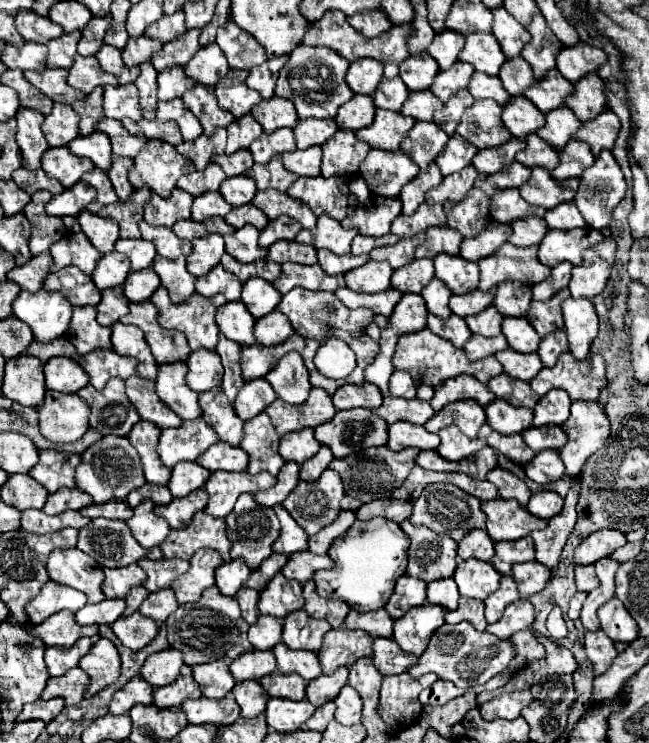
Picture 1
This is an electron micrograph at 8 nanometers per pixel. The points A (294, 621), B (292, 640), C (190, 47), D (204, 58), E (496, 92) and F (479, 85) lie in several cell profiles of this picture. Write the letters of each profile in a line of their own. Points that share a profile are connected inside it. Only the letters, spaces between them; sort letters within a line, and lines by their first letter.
A B
C
D
E F

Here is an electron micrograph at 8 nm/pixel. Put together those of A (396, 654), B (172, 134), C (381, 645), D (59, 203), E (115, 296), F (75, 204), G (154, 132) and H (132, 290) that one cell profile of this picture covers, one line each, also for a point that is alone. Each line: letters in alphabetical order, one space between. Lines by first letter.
A C
B G
D F
E
H

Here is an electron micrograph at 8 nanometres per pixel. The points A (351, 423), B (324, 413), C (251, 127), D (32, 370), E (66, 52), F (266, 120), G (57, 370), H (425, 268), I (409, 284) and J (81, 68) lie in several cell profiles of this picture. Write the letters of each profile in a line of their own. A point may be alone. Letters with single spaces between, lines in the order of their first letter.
A
B
C
D
E
F
G
H I
J

